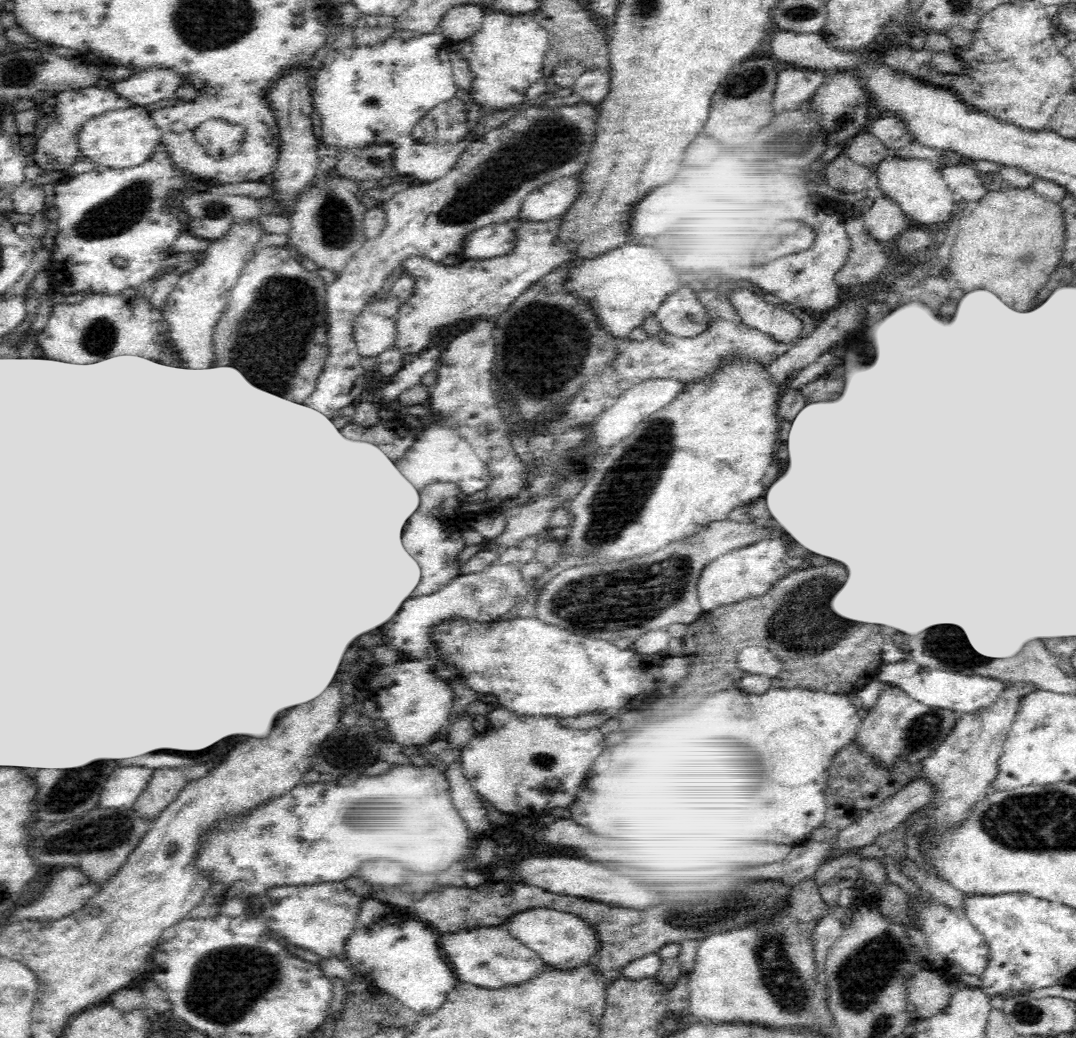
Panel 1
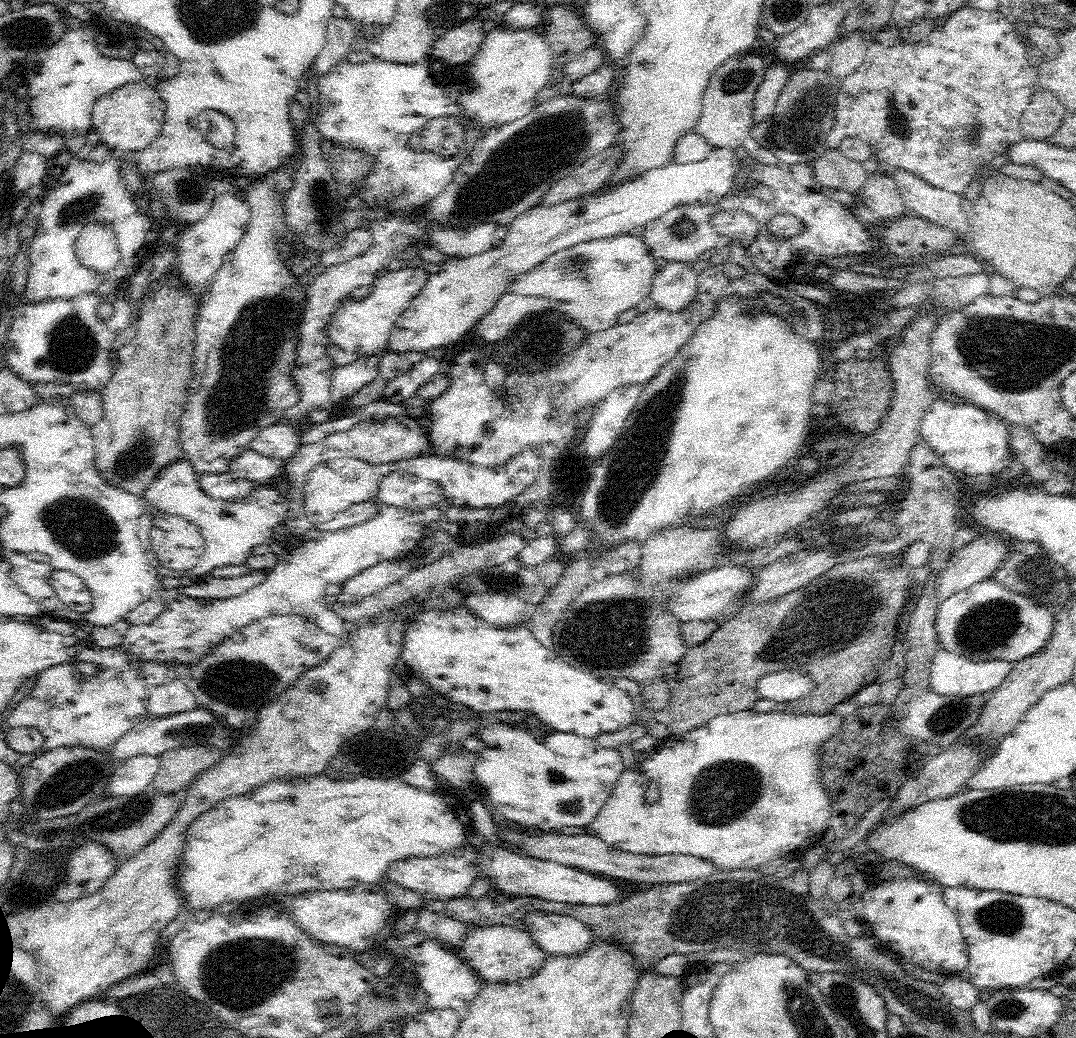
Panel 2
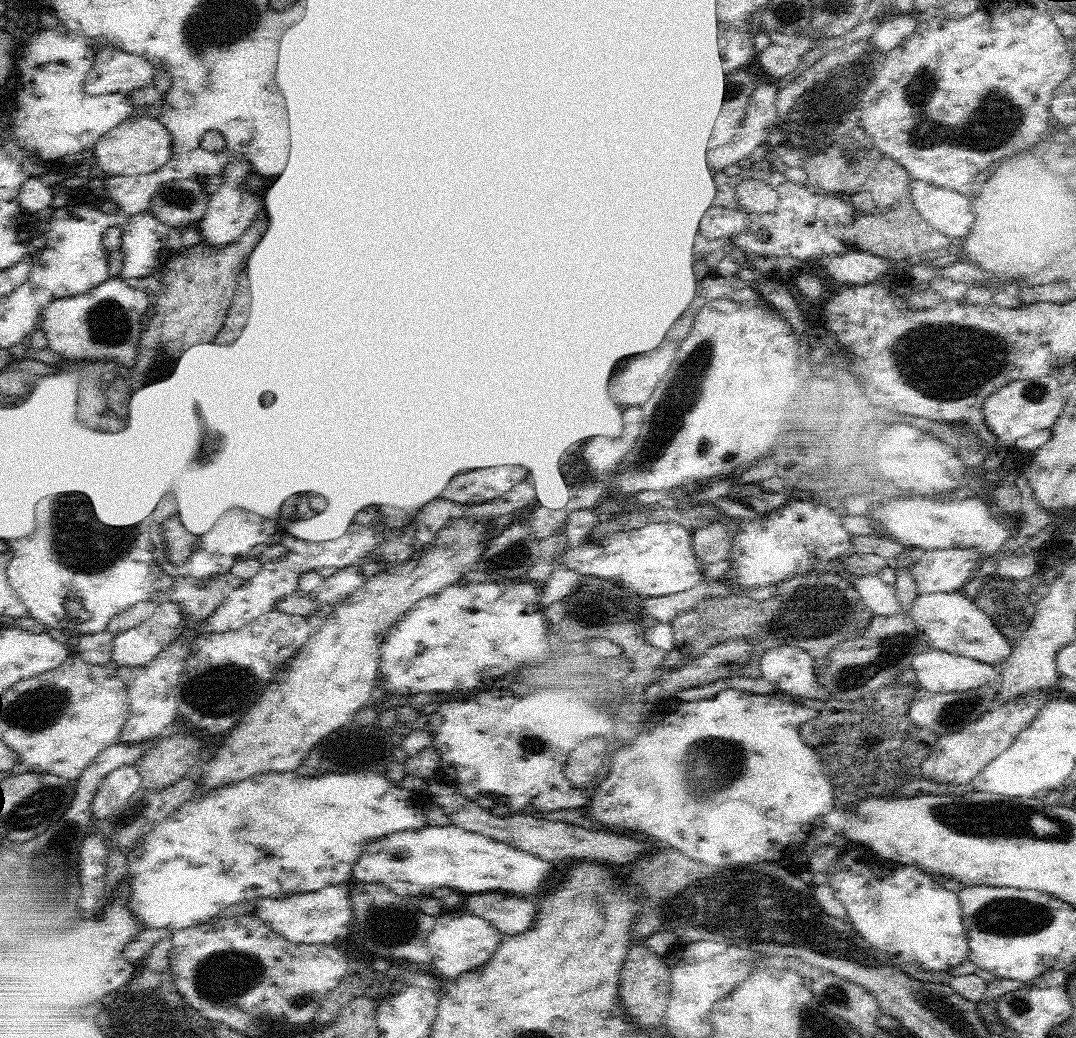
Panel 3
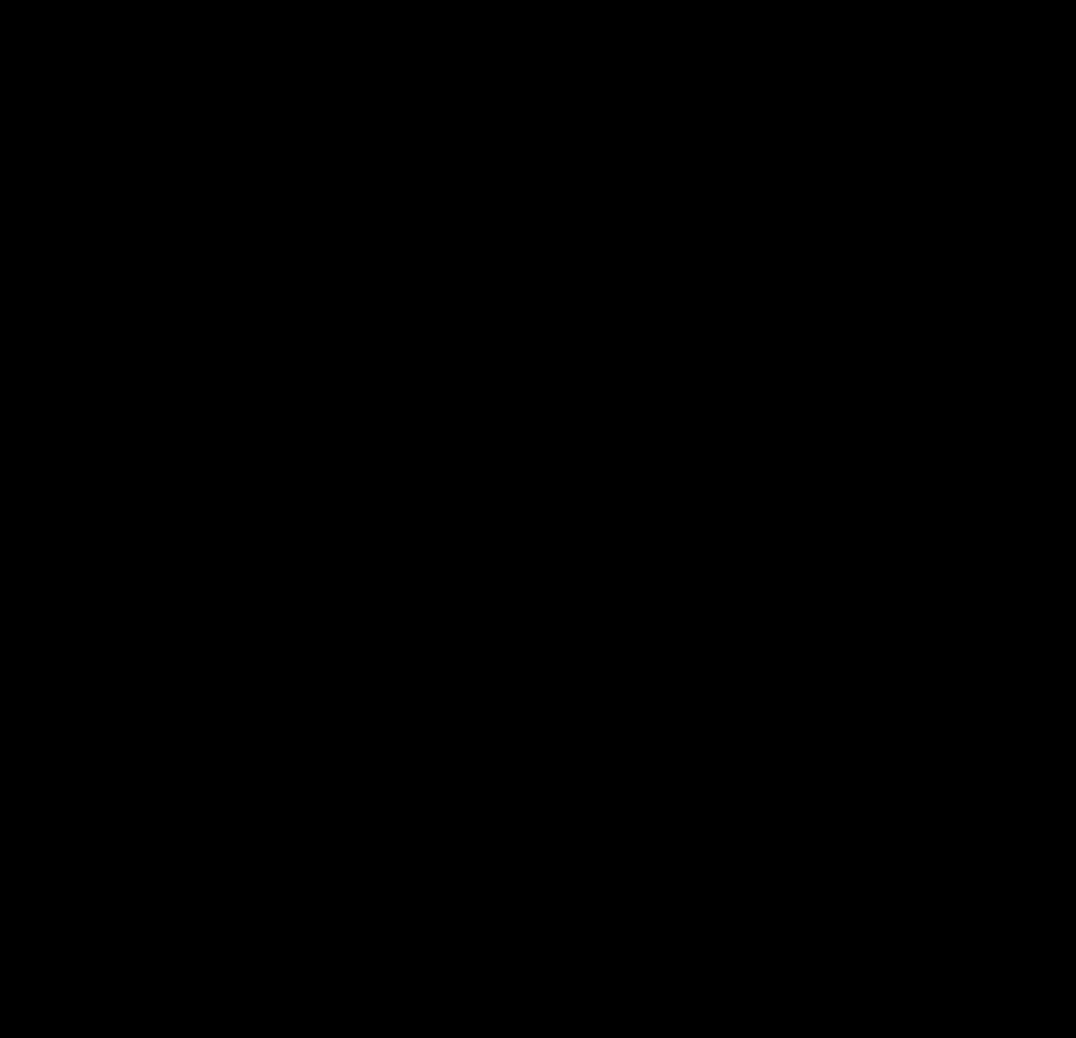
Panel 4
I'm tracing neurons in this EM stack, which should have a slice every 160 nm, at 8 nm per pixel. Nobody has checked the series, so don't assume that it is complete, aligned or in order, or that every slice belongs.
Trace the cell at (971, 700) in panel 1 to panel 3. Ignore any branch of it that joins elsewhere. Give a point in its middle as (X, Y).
(937, 671)

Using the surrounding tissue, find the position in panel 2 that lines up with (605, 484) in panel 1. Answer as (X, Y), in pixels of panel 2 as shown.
(597, 493)

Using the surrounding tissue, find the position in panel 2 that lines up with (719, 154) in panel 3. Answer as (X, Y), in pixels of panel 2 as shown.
(720, 147)

